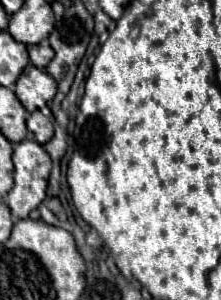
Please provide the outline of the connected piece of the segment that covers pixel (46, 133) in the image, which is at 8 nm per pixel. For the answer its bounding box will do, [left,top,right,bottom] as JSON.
[28,110,54,144]

